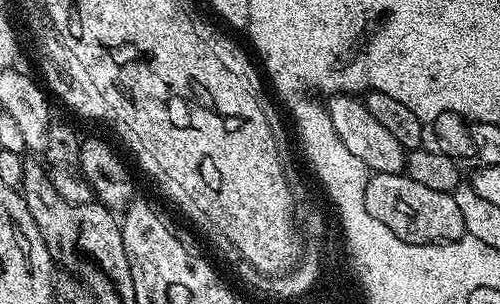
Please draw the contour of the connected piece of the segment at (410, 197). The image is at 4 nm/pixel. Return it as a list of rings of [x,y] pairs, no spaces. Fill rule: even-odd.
[[[371,173],[365,187],[365,208],[405,243],[439,245],[443,241],[459,241],[467,232],[452,194],[432,191],[403,173]]]

